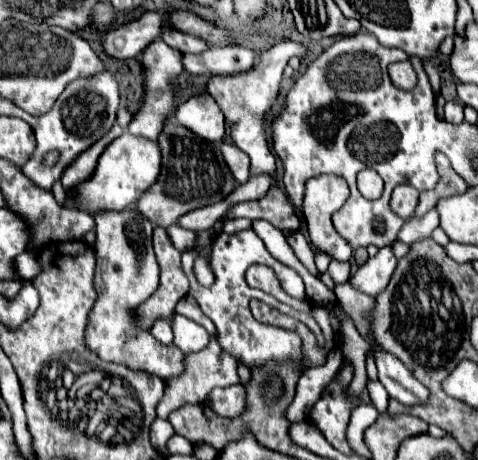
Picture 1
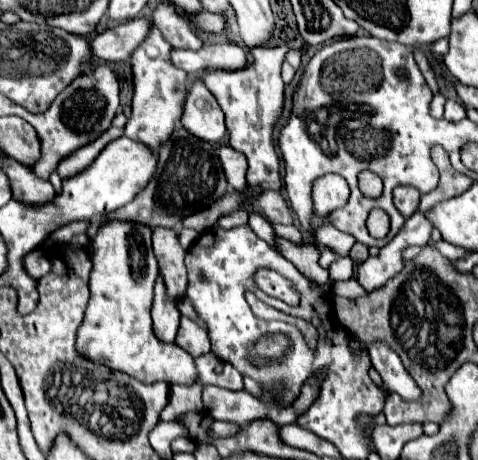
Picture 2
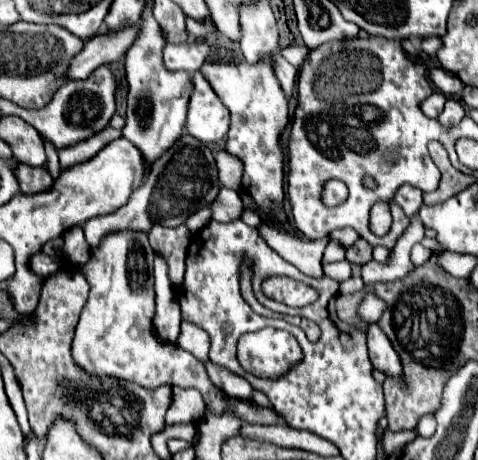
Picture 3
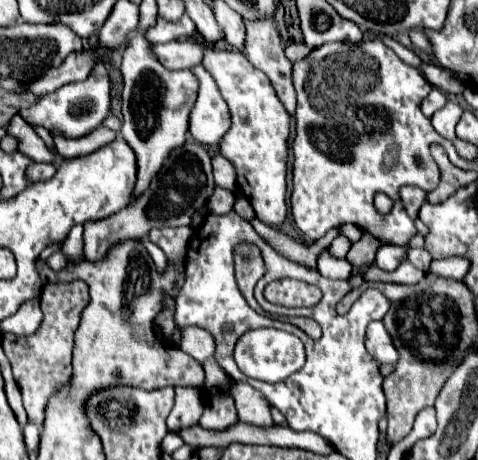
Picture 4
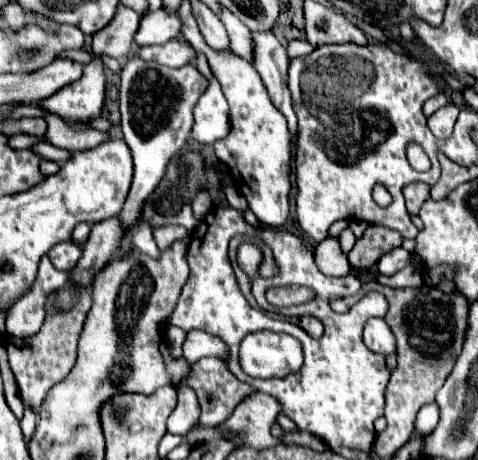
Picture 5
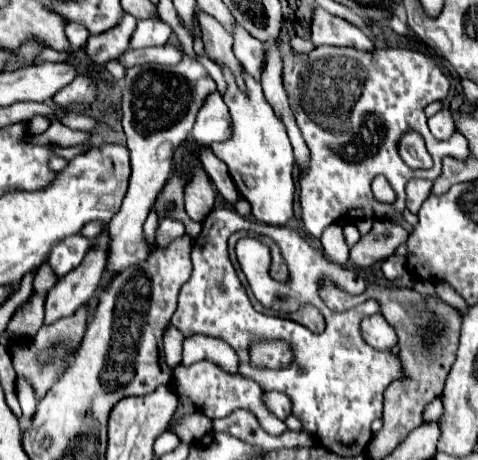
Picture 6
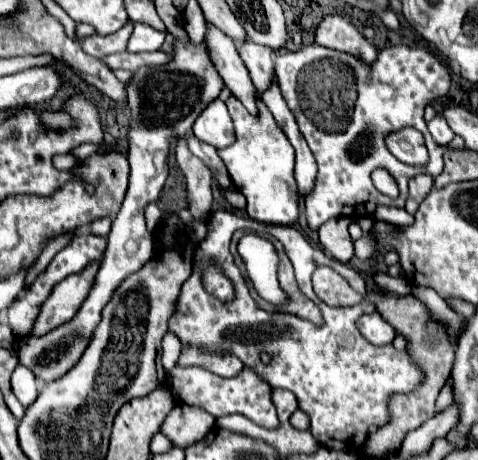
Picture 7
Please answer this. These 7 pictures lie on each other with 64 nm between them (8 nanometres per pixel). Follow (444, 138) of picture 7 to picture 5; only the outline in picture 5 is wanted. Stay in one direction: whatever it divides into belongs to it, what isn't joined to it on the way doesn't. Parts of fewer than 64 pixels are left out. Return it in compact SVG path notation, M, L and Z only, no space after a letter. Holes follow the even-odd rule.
M446 104L444 108L448 108L448 110L438 110L438 116L428 118L428 126L430 126L432 134L436 134L438 138L452 136L452 128L458 118L458 108L454 104Z

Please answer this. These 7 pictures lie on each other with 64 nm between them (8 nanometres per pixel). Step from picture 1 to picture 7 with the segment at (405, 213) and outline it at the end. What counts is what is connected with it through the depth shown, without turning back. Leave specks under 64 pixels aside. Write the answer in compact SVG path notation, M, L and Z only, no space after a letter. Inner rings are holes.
M418 174L418 176L414 176L414 178L410 180L410 196L408 196L408 200L406 200L404 210L410 212L410 214L414 214L416 208L420 206L420 202L426 198L426 194L432 190L432 186L434 186L434 180L432 180L428 174Z

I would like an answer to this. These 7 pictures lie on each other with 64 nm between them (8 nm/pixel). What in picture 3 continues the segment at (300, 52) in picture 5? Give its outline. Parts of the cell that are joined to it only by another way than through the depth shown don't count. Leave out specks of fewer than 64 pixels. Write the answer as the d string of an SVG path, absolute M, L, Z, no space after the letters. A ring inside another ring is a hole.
M290 45L281 51L282 56L296 68L305 60L309 50L306 46Z

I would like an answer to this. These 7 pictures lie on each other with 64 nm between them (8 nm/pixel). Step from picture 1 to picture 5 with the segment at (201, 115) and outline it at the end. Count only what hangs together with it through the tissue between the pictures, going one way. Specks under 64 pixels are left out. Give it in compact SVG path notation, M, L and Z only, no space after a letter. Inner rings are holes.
M197 52L196 68L210 80L208 90L200 96L194 108L192 138L200 144L214 144L230 132L230 114L226 98L220 90L218 80L212 76L204 54Z

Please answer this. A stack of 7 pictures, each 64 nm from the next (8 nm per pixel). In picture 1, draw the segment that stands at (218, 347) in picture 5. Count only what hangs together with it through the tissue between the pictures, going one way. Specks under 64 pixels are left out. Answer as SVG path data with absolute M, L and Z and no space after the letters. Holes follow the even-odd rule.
M180 314L174 316L174 344L184 354L204 350L208 346L208 340L210 340L210 334L202 326L188 320L186 316L180 316Z

